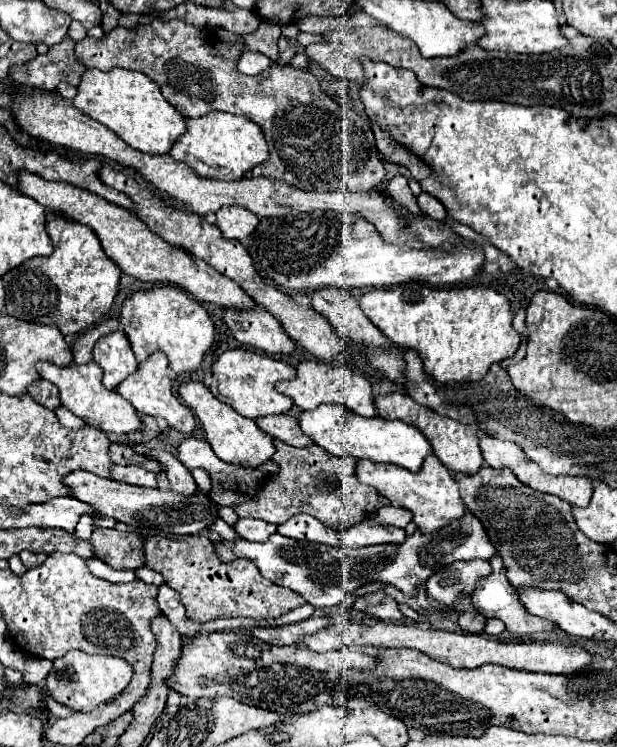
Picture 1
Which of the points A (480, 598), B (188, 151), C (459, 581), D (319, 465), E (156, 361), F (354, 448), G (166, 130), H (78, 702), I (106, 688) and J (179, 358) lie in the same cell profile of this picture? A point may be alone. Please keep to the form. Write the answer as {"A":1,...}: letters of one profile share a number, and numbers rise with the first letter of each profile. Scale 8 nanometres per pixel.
{"A":1,"B":2,"C":3,"D":4,"E":5,"F":6,"G":7,"H":8,"I":8,"J":9}

